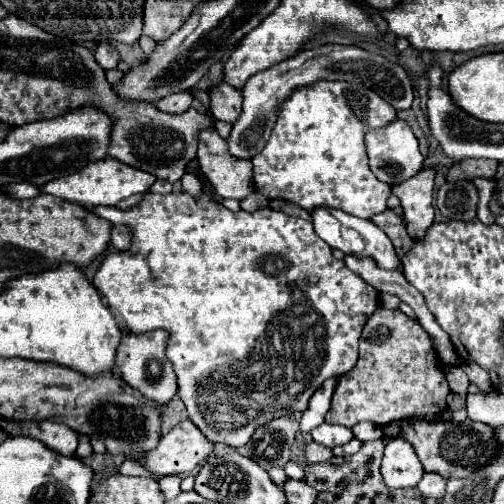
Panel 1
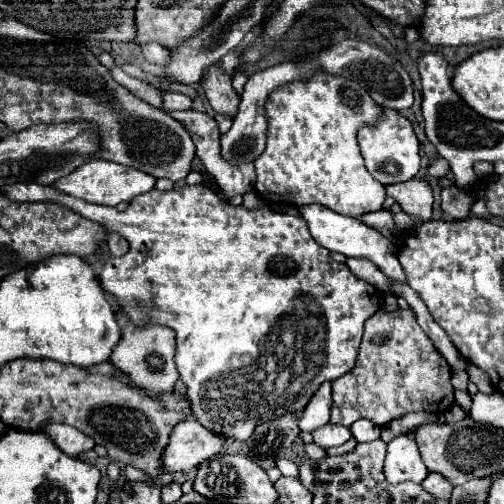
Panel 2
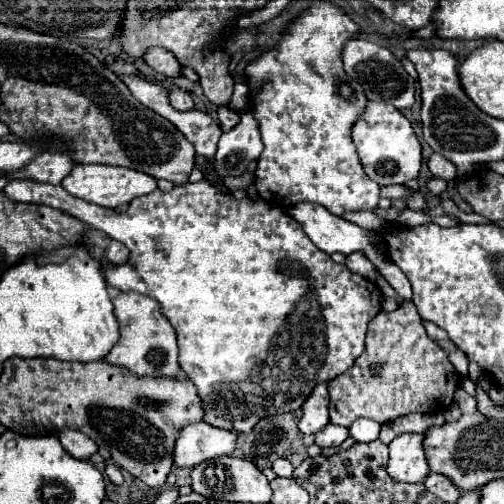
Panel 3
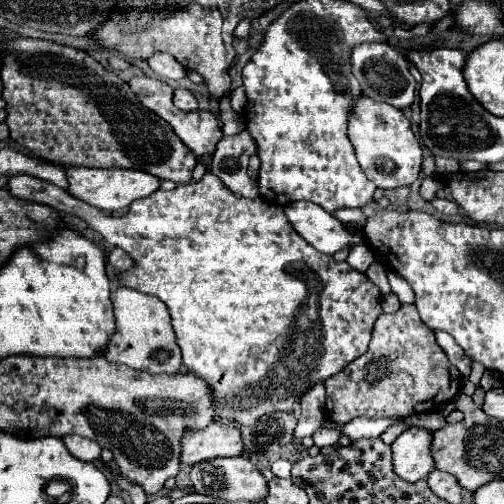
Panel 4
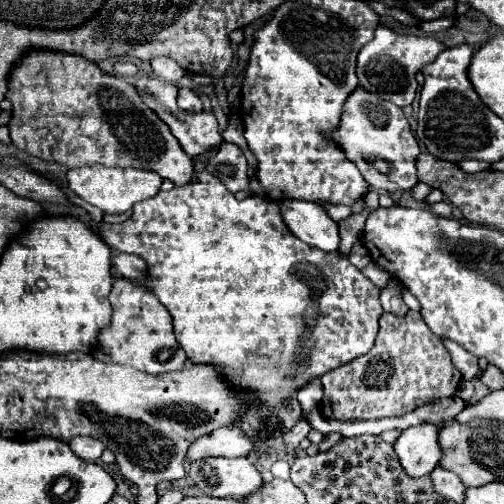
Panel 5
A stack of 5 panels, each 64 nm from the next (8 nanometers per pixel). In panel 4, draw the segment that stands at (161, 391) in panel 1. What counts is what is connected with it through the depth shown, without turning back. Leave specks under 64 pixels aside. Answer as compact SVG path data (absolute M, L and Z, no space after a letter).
M118 288L112 292L112 304L114 304L114 316L116 316L116 332L103 352L108 362L126 364L134 370L150 370L152 374L176 374L182 368L180 360L180 348L176 344L176 336L172 330L172 324L168 320L168 310L160 300L154 296L130 290L130 288Z

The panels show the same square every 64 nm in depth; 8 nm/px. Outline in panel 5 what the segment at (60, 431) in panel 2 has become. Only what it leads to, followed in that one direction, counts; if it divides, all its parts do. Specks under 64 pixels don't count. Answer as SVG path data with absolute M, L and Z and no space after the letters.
M76 436L68 442L68 446L72 448L72 452L78 458L82 458L86 462L96 462L102 456L104 448L106 448L104 444L100 444L100 440L92 438L92 436Z

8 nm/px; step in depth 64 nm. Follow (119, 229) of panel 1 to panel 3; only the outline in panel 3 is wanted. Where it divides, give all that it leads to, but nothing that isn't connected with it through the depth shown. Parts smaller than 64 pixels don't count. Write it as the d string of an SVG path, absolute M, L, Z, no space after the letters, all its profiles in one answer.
M110 240L110 248L108 248L106 256L112 264L122 264L124 260L128 260L128 248L124 244L120 244L118 240Z

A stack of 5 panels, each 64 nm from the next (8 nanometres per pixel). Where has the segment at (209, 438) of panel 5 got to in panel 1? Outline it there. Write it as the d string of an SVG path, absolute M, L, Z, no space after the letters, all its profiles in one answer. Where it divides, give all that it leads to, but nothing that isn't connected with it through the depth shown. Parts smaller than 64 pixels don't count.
M184 420L162 436L160 444L148 450L140 464L156 476L192 474L212 450L214 444L208 444L204 434L190 420Z

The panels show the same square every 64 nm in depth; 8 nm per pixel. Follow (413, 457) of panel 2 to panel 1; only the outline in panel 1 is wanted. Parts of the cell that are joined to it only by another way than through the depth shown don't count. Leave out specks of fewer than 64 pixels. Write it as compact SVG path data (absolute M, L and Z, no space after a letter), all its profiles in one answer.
M392 438L384 450L380 474L388 488L412 488L420 482L424 470L414 448L406 440Z

